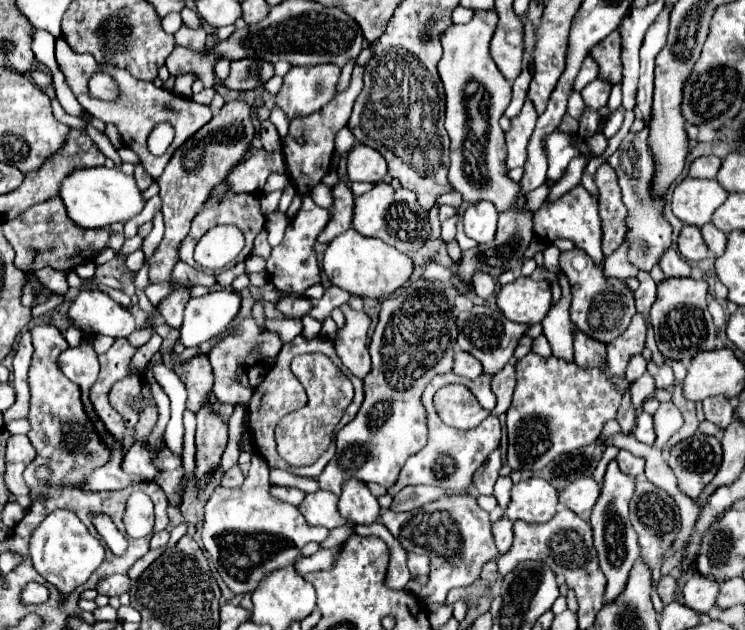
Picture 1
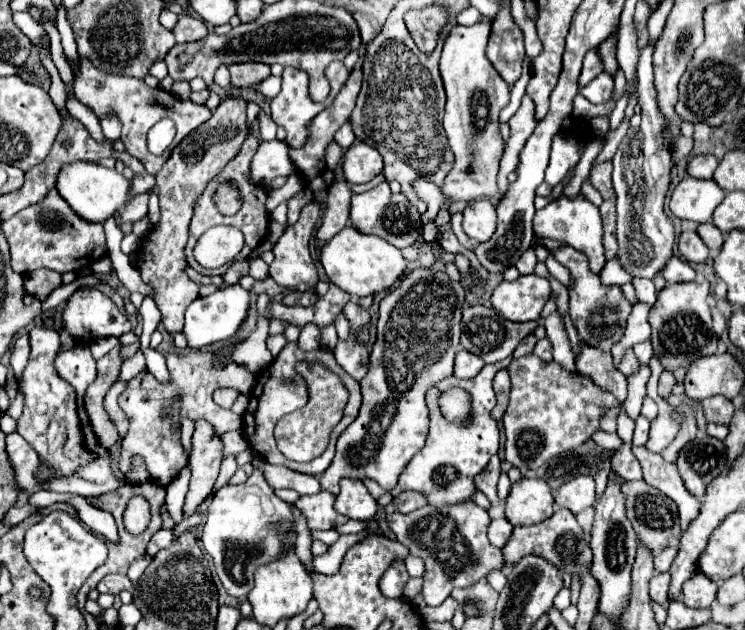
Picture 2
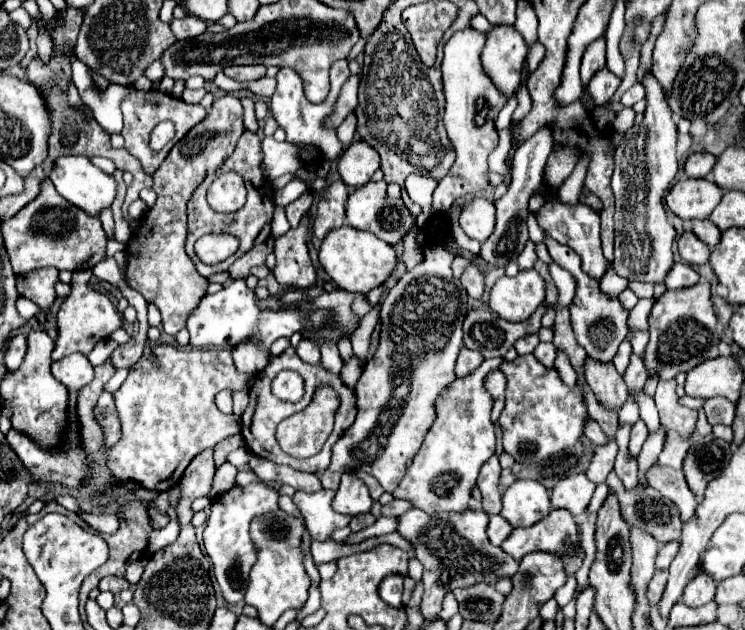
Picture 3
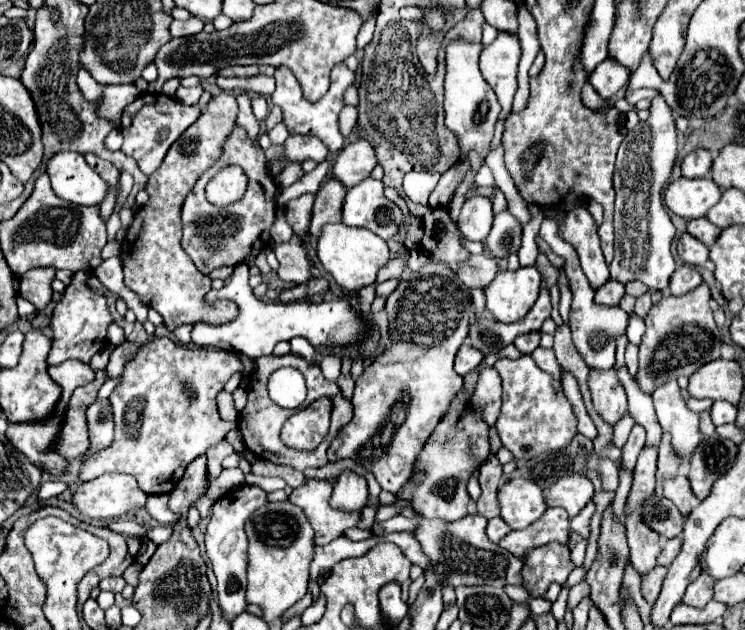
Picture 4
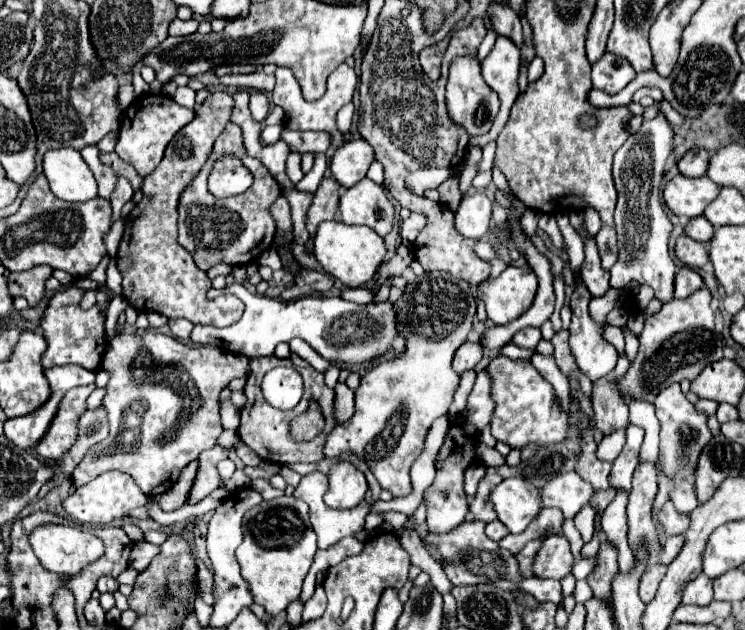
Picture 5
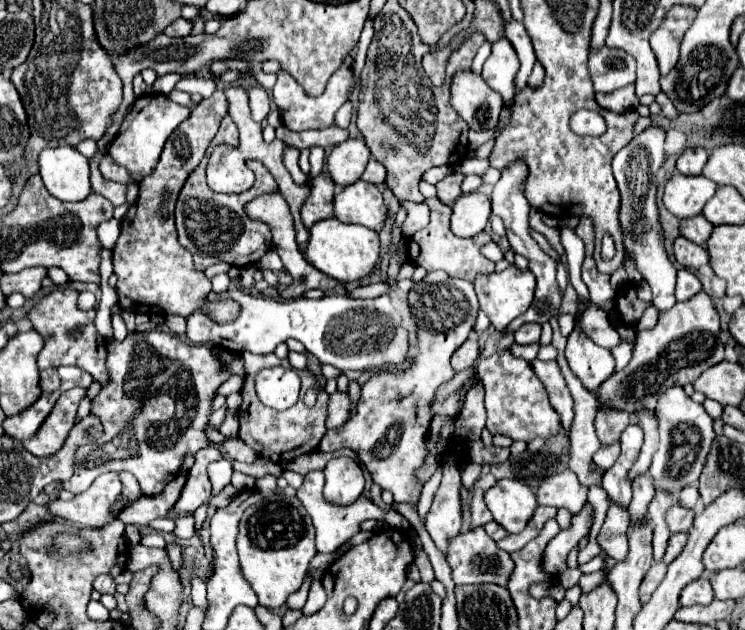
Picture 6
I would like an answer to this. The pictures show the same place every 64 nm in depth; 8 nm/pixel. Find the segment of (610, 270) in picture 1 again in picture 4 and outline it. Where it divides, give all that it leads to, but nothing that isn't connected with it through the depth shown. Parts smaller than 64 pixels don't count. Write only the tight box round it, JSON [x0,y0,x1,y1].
[596,280,624,306]

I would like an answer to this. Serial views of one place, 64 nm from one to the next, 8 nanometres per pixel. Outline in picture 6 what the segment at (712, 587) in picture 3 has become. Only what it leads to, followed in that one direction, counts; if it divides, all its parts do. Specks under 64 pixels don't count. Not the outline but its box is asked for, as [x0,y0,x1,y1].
[680,578,714,606]

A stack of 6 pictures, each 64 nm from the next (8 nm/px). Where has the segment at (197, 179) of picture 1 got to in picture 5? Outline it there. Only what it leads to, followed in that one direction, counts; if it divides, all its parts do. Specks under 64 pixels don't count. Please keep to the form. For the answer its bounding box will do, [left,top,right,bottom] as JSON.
[116,92,244,326]

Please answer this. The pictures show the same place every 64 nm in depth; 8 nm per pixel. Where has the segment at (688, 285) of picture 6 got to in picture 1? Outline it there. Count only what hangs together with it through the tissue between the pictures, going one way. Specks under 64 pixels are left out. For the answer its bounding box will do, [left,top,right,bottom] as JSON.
[660,248,692,278]

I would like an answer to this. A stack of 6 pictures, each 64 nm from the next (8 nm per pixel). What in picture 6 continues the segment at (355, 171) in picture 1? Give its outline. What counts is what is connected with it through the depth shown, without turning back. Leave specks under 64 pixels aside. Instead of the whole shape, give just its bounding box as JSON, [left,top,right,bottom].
[326,138,370,186]

